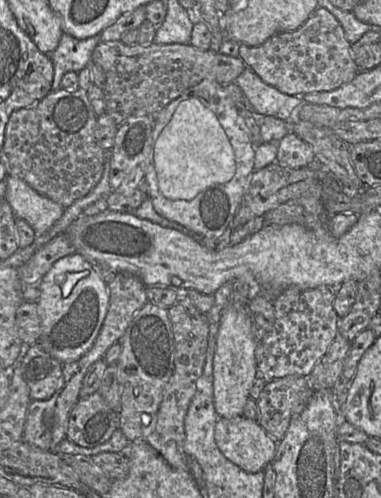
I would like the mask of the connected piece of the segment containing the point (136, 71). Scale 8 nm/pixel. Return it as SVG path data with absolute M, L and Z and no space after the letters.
M113 41L113 42L100 42L94 49L92 53L91 63L93 65L98 65L102 68L105 77L106 77L106 85L104 88L104 102L105 102L105 113L108 114L113 118L113 120L119 125L121 124L125 119L127 119L130 116L142 116L142 115L148 115L151 117L155 117L154 121L156 119L156 116L158 113L166 107L171 101L178 98L184 91L187 89L197 85L202 80L206 78L214 78L216 81L218 81L221 85L226 85L229 83L233 83L236 78L245 70L246 65L239 57L232 57L223 55L217 51L214 50L200 50L195 47L193 47L190 44L165 44L165 45L158 45L152 43L149 46L140 46L138 44L134 45L124 45L121 41Z

